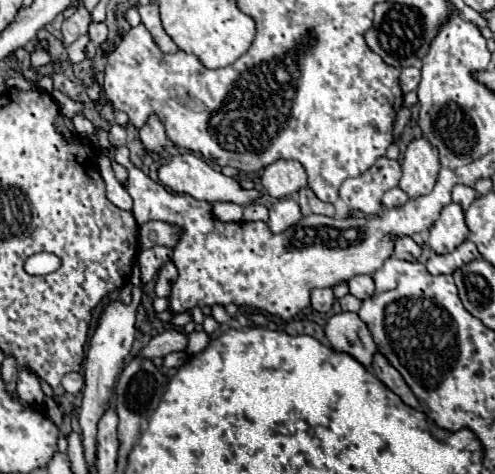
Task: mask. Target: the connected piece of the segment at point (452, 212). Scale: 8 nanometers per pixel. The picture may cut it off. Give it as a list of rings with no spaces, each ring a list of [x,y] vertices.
[[[452,202],[442,210],[440,218],[430,228],[430,238],[426,244],[436,254],[446,254],[458,248],[466,240],[466,236],[468,236],[468,228],[464,222],[464,212],[458,204]]]

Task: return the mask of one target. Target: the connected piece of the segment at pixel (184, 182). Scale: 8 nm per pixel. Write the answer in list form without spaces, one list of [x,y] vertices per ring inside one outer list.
[[[190,152],[170,156],[170,160],[158,168],[158,180],[162,186],[166,186],[168,190],[172,190],[176,194],[188,194],[196,200],[206,200],[210,204],[212,202],[234,202],[234,204],[244,206],[244,204],[254,202],[260,196],[258,190],[242,190],[238,180],[224,176],[220,170],[214,170],[202,158],[198,158]]]

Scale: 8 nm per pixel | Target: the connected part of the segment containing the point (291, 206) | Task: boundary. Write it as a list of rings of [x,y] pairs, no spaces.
[[[280,198],[272,208],[270,208],[270,220],[268,226],[272,232],[284,232],[286,228],[294,226],[302,218],[300,206],[292,198]]]

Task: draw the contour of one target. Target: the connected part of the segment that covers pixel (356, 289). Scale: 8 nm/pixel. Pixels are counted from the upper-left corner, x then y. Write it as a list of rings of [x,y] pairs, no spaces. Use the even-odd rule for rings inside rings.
[[[360,274],[360,276],[350,278],[348,286],[350,286],[350,294],[354,294],[360,300],[366,300],[374,294],[374,280],[368,274]]]

